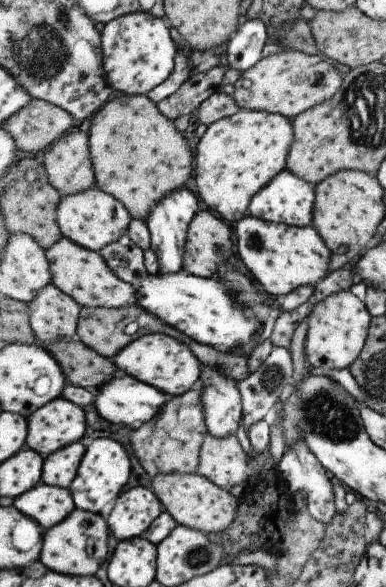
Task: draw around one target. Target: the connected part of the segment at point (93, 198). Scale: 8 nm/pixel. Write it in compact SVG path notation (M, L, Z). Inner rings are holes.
M94 185L84 191L62 196L55 209L55 220L62 236L97 252L102 246L116 241L127 233L131 217L117 199Z

